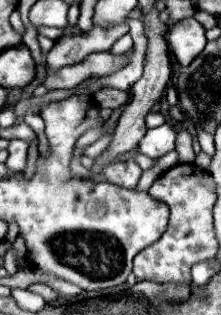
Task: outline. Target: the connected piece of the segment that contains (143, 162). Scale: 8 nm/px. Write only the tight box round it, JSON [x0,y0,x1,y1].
[120,152,155,171]

